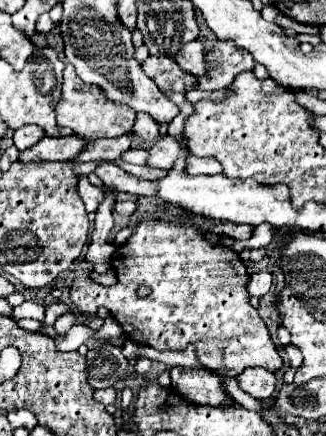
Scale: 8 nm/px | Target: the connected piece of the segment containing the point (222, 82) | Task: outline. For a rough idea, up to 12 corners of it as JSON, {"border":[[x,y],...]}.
{"border":[[230,41],[208,51],[208,73],[198,89],[224,89],[244,71],[252,55]]}

